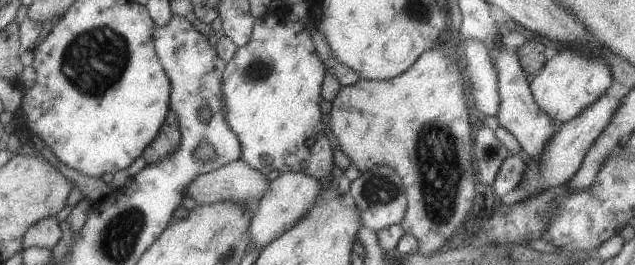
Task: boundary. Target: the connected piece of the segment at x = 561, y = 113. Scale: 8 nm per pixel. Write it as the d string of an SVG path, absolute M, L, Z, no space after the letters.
M561 47L559 55L547 61L529 83L532 95L540 109L549 114L556 125L562 125L579 116L589 105L606 94L614 83L610 66L601 55L582 55L578 49Z

